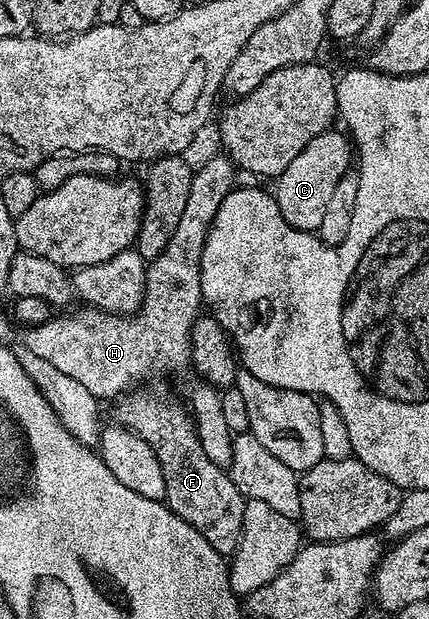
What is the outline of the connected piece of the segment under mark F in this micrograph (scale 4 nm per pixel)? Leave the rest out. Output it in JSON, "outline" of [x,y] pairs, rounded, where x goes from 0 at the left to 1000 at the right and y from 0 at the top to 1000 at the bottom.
{"outline":[[[310,630],[287,635],[268,648],[270,672],[268,683],[282,685],[289,691],[301,691],[322,708],[331,708],[359,727],[368,746],[378,753],[378,766],[387,772],[387,798],[382,808],[415,837],[443,843],[499,889],[515,892],[527,901],[538,900],[550,890],[550,877],[559,872],[564,859],[564,830],[573,803],[545,785],[538,769],[524,758],[499,753],[490,740],[480,740],[480,727],[471,727],[471,714],[457,700],[457,680],[448,677],[441,661],[431,658],[417,645],[399,646],[392,640],[371,640],[364,633],[326,633],[336,630]]]}

